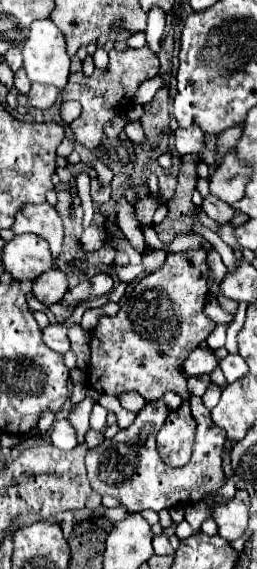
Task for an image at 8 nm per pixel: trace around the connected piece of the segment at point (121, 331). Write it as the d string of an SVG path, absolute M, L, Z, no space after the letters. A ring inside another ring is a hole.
M203 248L167 254L167 260L161 270L143 278L131 298L121 306L117 316L99 316L97 326L89 334L91 346L91 360L87 366L87 386L93 388L99 396L111 394L121 396L123 392L139 392L147 402L159 400L165 392L177 392L179 396L191 396L187 388L187 378L181 370L189 352L193 352L215 328L215 322L209 320L203 312L207 298L209 298L209 266L207 266L207 252Z

